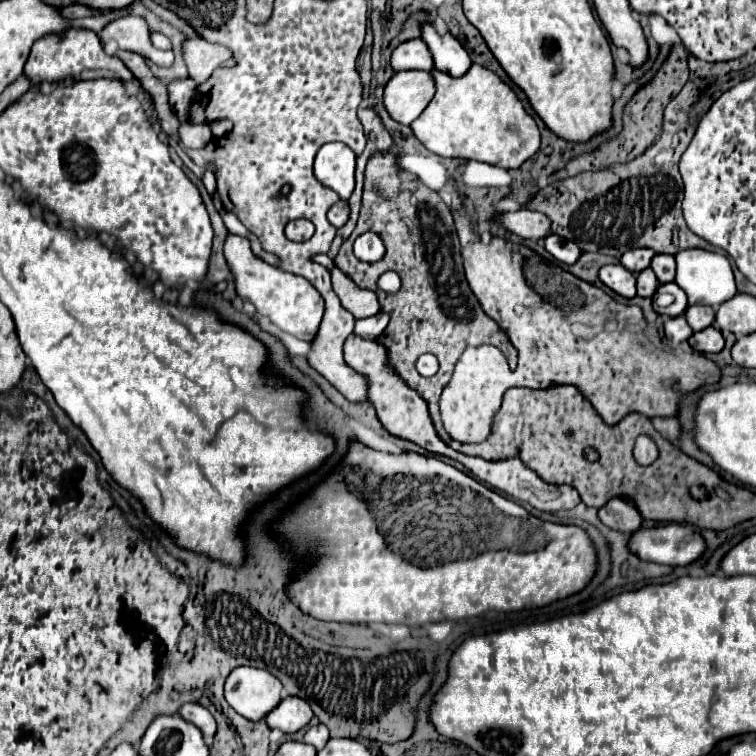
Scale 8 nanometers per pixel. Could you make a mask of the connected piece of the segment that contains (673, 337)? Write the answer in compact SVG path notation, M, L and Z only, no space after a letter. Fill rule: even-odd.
M684 315L678 317L670 317L664 321L664 337L667 344L676 347L682 341L686 341L694 331L690 329L690 325L686 323Z

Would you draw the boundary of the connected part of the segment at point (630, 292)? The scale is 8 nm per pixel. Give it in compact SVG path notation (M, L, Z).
M604 265L600 269L600 281L626 299L636 295L636 279L622 265Z

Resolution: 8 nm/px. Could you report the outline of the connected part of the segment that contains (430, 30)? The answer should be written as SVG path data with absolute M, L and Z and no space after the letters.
M420 23L420 37L422 41L428 45L432 57L434 57L434 67L450 73L454 77L460 77L468 71L468 67L472 65L466 49L460 45L460 41L452 35L440 35L434 27L434 23Z

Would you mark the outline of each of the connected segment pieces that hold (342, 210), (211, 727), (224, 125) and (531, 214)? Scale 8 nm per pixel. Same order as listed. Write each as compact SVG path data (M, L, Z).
M338 201L330 211L328 211L328 221L334 227L342 227L348 219L348 203L346 201Z
M184 703L180 709L178 709L178 715L184 717L188 723L196 725L202 735L204 735L204 741L208 745L212 745L212 737L216 733L216 721L212 717L212 713L204 707L200 707L198 703Z
M220 120L210 124L210 128L214 138L221 138L232 130L233 124L229 120Z
M518 209L512 213L500 213L492 219L496 225L502 225L510 233L522 237L522 239L532 239L540 241L548 235L550 231L550 221L546 215L530 209Z

